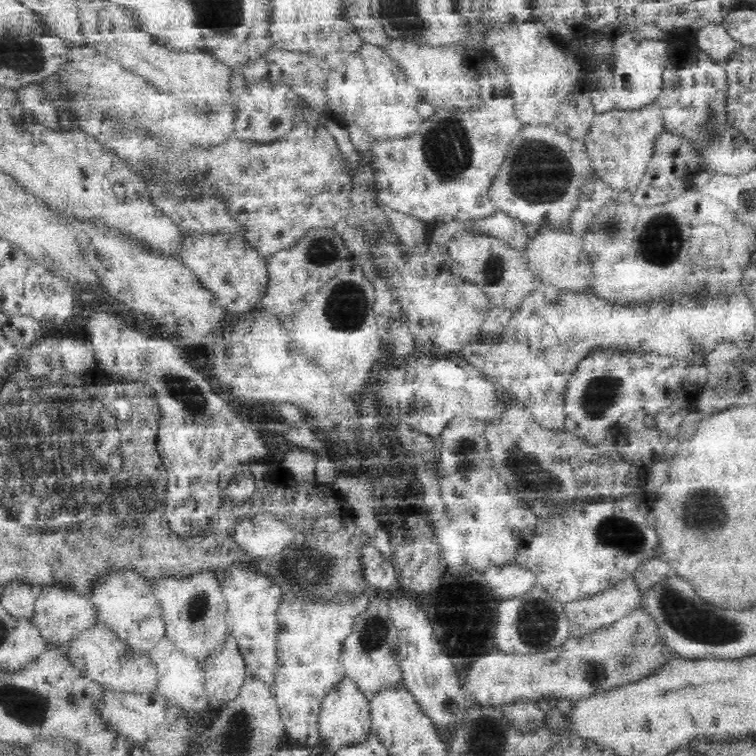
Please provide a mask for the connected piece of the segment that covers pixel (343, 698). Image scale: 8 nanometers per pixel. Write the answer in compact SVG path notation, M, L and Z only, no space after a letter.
M346 677L329 692L319 708L319 741L330 753L344 745L362 740L371 730L370 699L364 694L354 679Z

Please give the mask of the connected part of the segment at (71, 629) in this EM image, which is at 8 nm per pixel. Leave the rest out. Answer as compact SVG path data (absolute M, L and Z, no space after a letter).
M50 584L44 586L40 596L36 598L36 608L31 618L34 625L42 631L42 635L48 639L51 646L64 647L68 646L74 636L79 635L79 630L84 630L97 625L96 610L90 604L90 600L84 594L74 592L66 584Z

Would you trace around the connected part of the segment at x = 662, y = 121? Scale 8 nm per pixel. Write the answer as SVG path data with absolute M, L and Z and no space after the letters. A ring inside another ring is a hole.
M656 100L644 105L642 110L611 110L597 113L583 141L591 165L595 172L598 172L599 178L612 186L616 193L631 195L646 174L659 137L666 132L666 117L662 105Z

